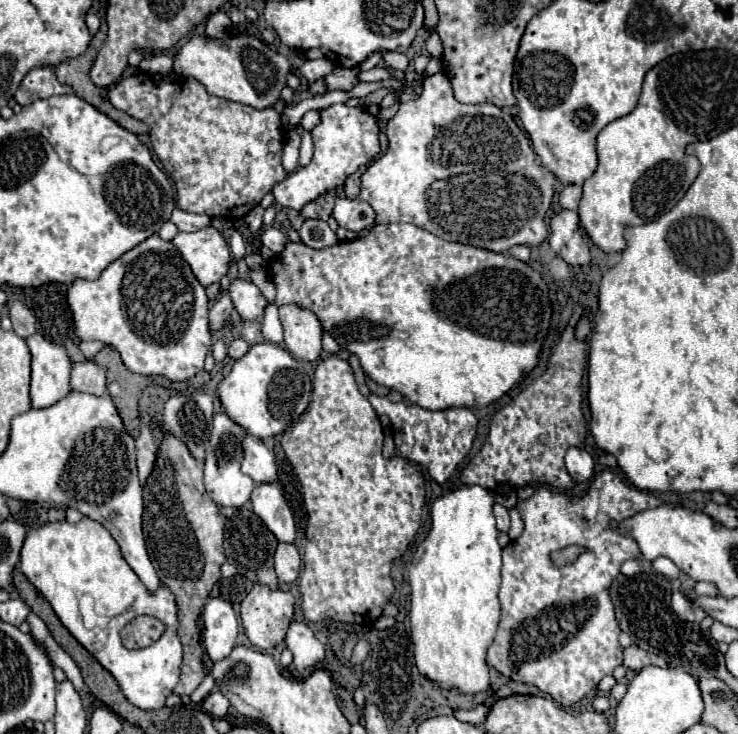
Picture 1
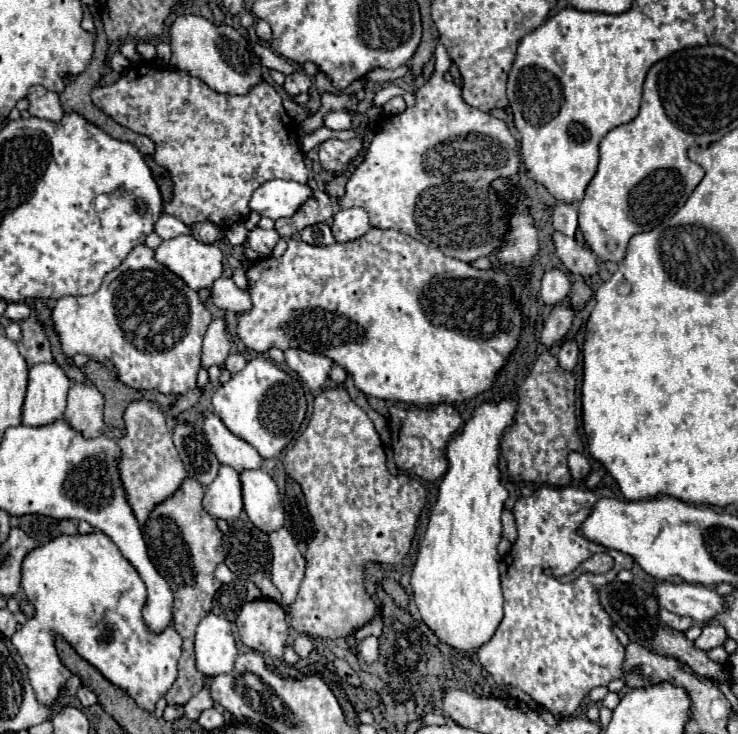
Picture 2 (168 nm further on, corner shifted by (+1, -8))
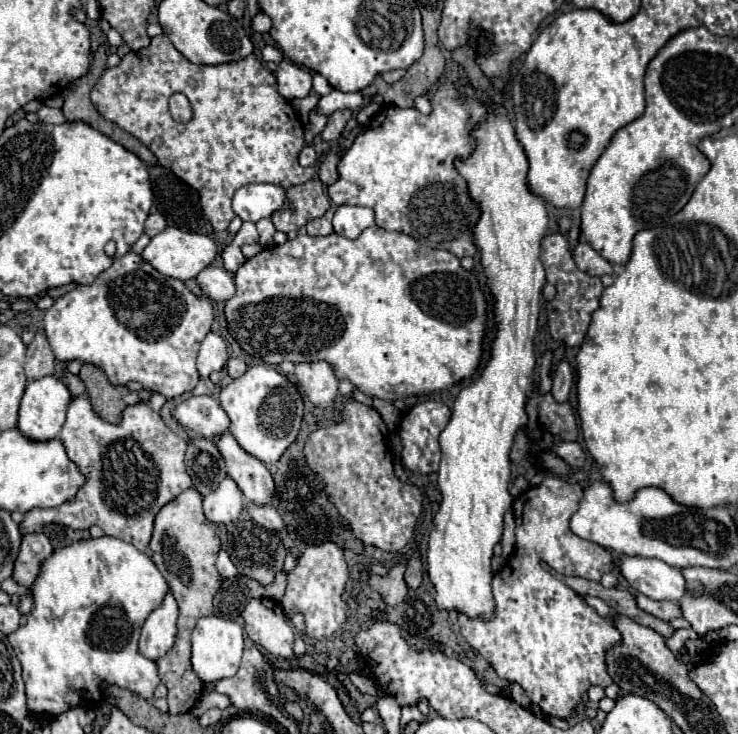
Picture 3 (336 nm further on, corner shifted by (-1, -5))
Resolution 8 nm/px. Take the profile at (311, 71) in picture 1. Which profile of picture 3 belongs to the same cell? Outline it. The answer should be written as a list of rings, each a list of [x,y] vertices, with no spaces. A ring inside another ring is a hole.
[[[284,59],[276,69],[278,79],[278,91],[284,99],[292,101],[298,97],[306,97],[312,89],[312,73],[290,59]]]

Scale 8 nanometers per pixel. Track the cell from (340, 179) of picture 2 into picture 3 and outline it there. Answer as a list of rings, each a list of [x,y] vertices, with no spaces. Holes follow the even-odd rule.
[[[328,151],[320,163],[320,169],[318,169],[318,175],[320,175],[320,181],[324,185],[332,185],[338,181],[338,161],[340,161],[340,153],[338,151]]]

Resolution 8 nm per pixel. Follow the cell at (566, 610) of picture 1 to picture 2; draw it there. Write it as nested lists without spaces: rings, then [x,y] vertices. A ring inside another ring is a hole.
[[[540,486],[532,496],[520,498],[514,506],[514,518],[518,526],[518,538],[512,544],[510,552],[500,560],[500,582],[504,594],[504,618],[494,632],[494,636],[476,650],[480,664],[492,674],[498,684],[516,686],[522,692],[530,694],[544,710],[552,714],[570,716],[584,696],[594,686],[608,686],[612,680],[622,676],[624,662],[624,646],[612,632],[612,620],[604,612],[598,600],[598,588],[608,584],[620,570],[632,568],[634,560],[628,554],[618,550],[610,550],[614,558],[614,568],[608,574],[582,574],[570,582],[560,582],[554,576],[544,572],[544,566],[552,570],[552,574],[572,574],[586,558],[606,552],[604,546],[598,546],[578,534],[578,526],[586,520],[588,512],[592,512],[592,504],[600,496],[612,496],[610,488],[576,488],[576,486]]]

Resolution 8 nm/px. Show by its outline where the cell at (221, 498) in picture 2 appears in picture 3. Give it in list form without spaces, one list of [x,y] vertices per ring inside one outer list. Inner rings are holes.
[[[224,477],[224,481],[204,497],[204,515],[210,523],[230,523],[236,521],[244,509],[244,495],[234,483],[232,477]]]

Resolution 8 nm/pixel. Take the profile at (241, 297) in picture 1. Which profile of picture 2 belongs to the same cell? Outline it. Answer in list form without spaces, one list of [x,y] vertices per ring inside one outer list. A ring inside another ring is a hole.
[[[218,278],[212,288],[210,288],[210,298],[214,302],[214,306],[222,308],[222,310],[230,310],[230,312],[244,312],[248,308],[252,308],[250,296],[248,292],[240,290],[232,278]]]

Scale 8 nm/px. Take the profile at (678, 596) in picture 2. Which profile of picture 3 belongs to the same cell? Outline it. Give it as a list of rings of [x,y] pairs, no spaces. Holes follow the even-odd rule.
[[[622,557],[618,561],[624,579],[642,595],[656,601],[680,601],[686,593],[686,579],[682,571],[658,559]]]

